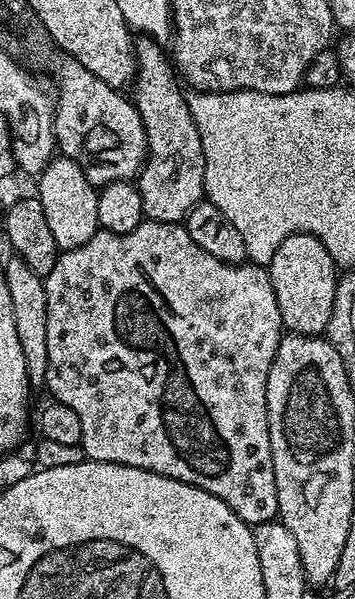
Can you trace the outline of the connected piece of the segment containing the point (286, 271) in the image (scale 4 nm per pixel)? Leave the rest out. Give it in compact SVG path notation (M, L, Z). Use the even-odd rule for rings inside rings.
M298 232L277 246L269 271L284 329L297 336L323 336L329 326L329 314L333 314L337 279L337 265L329 250L313 234Z

